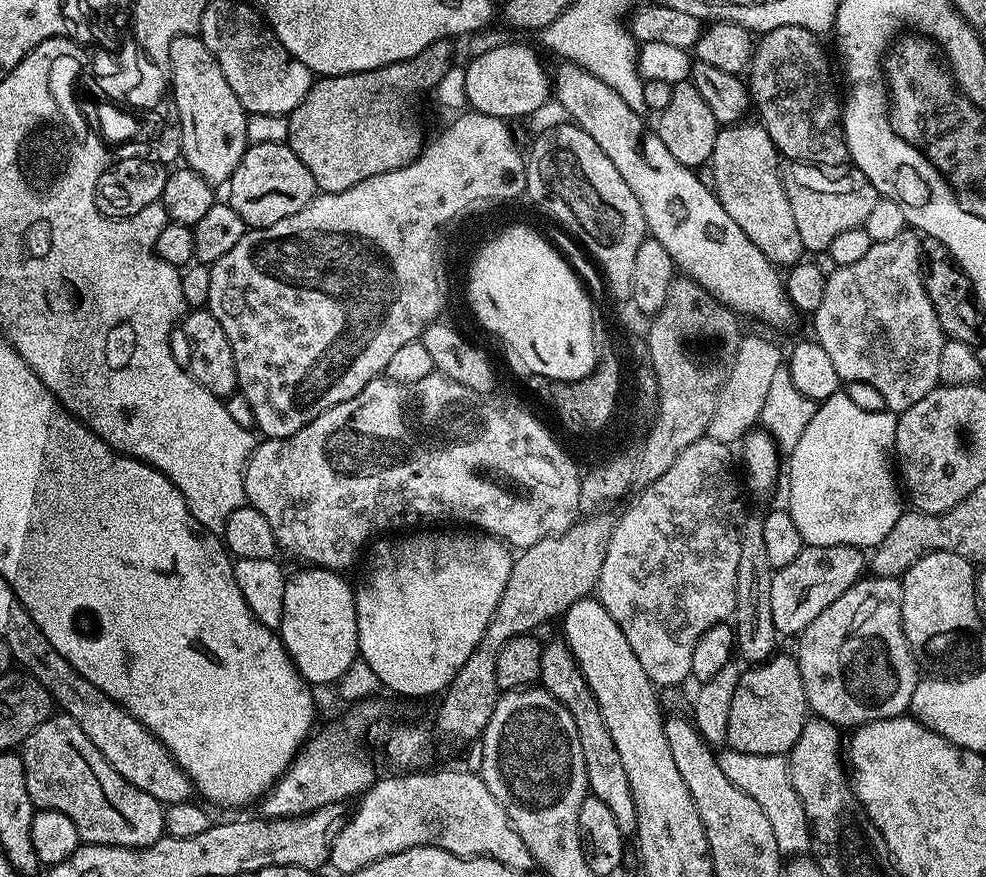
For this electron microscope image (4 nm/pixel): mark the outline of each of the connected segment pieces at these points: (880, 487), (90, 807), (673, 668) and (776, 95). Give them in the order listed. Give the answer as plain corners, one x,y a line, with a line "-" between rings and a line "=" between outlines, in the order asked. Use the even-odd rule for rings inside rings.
841,390
833,394
830,398
819,401
816,406
814,418
810,418
810,426
806,426
806,431
802,433
802,438
798,438
798,446
794,446
794,450
786,460
786,474
788,470
788,504
786,510
794,518
794,522
798,525
798,534
802,534
805,545
813,544
814,546
854,546
861,550
867,549
868,535
872,535
877,541
886,538
886,534
890,534
890,530
894,530
894,522
898,522
898,518
902,515
902,507
900,508
900,500
902,504
902,492
898,487
898,476
894,471
894,453
896,450
896,421
897,413
887,410
879,410
875,412
872,408
863,408
856,400
851,400
846,394
847,391
-
868,488
872,492
876,492
876,516
872,516
868,520
=
54,714
46,722
39,724
34,734
30,734
30,738
24,741
22,755
26,770
26,790
30,790
33,805
37,809
53,808
66,814
66,818
70,818
70,822
78,826
78,834
83,843
145,848
165,835
165,805
146,794
146,790
138,790
138,786
126,782
126,778
122,778
122,774
118,774
118,770
114,770
114,766
110,766
110,762
102,758
98,746
94,746
94,742
90,742
90,738
82,734
82,726
78,726
74,718
=
705,434
698,442
690,442
678,458
674,458
674,466
662,474
653,484
647,485
644,492
621,516
618,516
614,530
610,534
610,542
606,546
606,562
602,562
602,574
596,583
595,595
600,605
618,622
618,630
626,634
626,642
630,642
630,650
634,650
638,662
642,662
642,670
646,670
653,684
661,689
672,688
675,684
686,681
692,675
692,663
694,662
694,646
706,630
715,624
723,624
731,621
732,611
736,608
736,583
738,582
738,557
742,551
742,526
746,519
744,512
744,500
740,497
740,484
736,481
736,472
732,469
732,451
727,444
714,441
=
778,26
778,30
770,30
763,33
755,41
752,59
750,61
750,73
752,72
752,82
750,80
750,100
754,105
754,112
757,112
759,123
763,124
764,129
770,134
777,152
785,161
798,164
819,164
825,170
836,170
839,164
847,165
848,142
844,138
844,128
840,125
840,113
842,111
842,96
836,93
836,84
832,81
832,64
828,61
828,52
820,45
821,37
810,30
802,30
802,26

